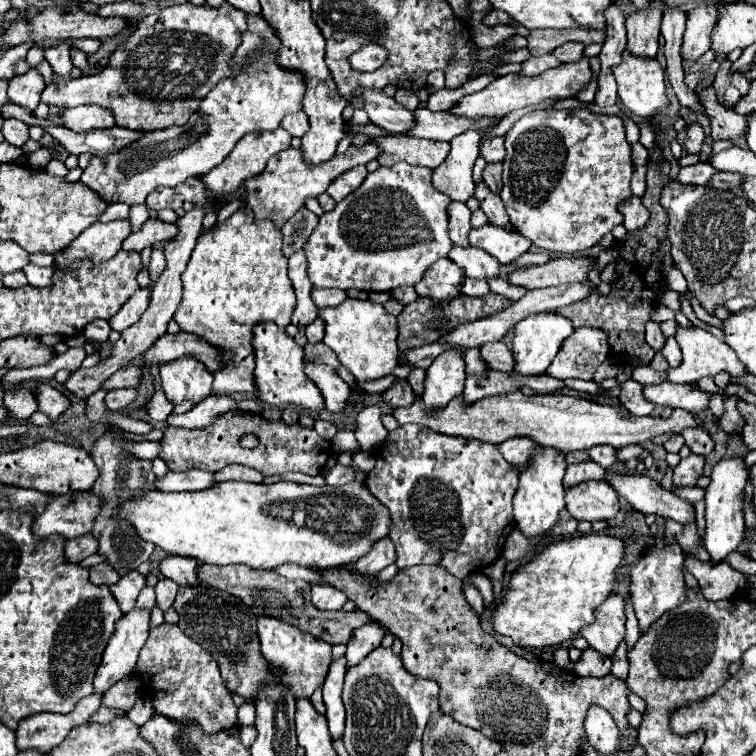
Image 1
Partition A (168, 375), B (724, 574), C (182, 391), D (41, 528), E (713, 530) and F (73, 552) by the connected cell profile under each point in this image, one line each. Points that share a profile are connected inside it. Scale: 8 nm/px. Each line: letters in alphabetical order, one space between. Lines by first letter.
A C
B
D
E
F

